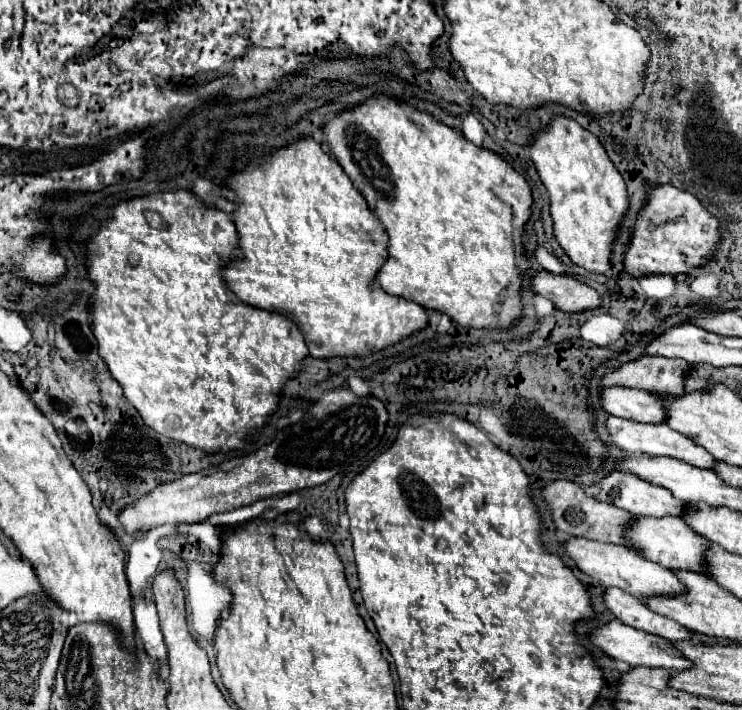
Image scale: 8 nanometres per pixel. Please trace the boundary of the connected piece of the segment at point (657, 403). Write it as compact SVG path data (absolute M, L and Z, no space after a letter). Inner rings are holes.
M609 386L609 388L601 388L599 398L603 410L619 418L627 418L635 422L651 422L651 424L659 424L665 418L661 400L645 390Z

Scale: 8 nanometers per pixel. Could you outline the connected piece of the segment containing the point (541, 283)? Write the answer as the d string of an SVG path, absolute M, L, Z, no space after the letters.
M539 270L531 278L531 288L537 294L549 298L563 312L581 312L601 306L599 294L591 286L575 280L569 274L553 274L547 270Z

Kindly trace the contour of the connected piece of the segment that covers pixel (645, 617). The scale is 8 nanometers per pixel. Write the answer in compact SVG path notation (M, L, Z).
M607 588L603 592L603 604L609 612L615 614L617 620L621 620L627 626L633 626L637 630L661 636L665 640L689 640L691 632L677 622L659 616L651 612L639 598L631 596L629 592L621 588Z

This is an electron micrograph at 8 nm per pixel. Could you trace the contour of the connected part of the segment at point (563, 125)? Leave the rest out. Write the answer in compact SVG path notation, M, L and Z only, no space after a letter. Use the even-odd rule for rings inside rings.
M555 114L549 126L529 142L527 150L549 194L549 214L559 246L575 264L599 274L609 272L611 242L627 210L627 190L599 138L573 118Z

